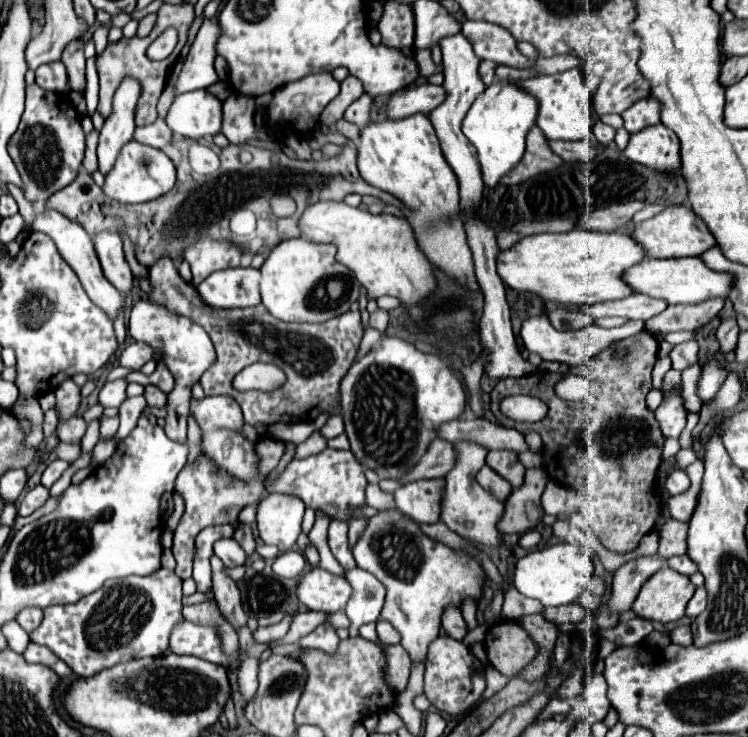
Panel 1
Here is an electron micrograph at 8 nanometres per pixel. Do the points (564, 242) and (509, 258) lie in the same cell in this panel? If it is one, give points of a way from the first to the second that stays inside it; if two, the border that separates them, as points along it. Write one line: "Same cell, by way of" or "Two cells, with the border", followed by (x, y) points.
Same cell, by way of (538, 258)

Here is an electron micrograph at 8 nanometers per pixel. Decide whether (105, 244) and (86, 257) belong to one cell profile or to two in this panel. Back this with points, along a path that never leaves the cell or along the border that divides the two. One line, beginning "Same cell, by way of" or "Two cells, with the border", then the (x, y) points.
Two cells, with the border (93, 238), (104, 277), (120, 293), (126, 296)

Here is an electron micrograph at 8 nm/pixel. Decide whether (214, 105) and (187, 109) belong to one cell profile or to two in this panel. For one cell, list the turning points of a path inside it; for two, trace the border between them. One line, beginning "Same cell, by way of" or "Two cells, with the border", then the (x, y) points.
Same cell, by way of (202, 110)

